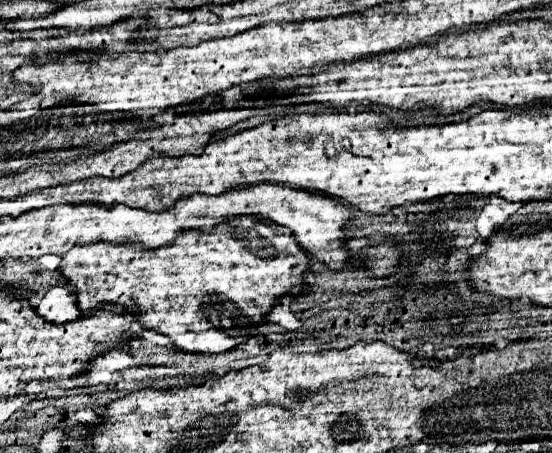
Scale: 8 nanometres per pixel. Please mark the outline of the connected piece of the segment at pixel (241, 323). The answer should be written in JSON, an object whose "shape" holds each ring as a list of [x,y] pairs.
{"shape":[[[240,216],[236,220],[230,220],[230,222],[224,222],[220,224],[212,234],[204,234],[204,232],[198,232],[198,230],[190,230],[190,232],[182,232],[172,246],[166,246],[166,248],[158,248],[158,250],[144,250],[144,248],[136,248],[132,244],[104,244],[104,242],[98,242],[98,244],[88,244],[88,246],[74,246],[70,252],[66,252],[62,256],[62,274],[74,282],[76,286],[76,296],[78,296],[78,308],[82,312],[88,312],[90,308],[96,310],[98,306],[102,304],[122,304],[126,308],[130,308],[132,312],[136,312],[140,318],[142,318],[142,324],[150,330],[156,330],[160,334],[166,334],[168,338],[172,338],[180,350],[184,352],[204,352],[204,354],[220,354],[220,352],[228,352],[232,348],[238,348],[242,344],[246,344],[248,338],[256,336],[256,326],[262,326],[266,322],[266,316],[268,312],[280,304],[280,298],[284,296],[298,296],[298,294],[304,294],[306,288],[304,288],[304,274],[308,272],[308,256],[306,252],[298,246],[298,242],[294,240],[292,232],[288,228],[282,228],[278,224],[266,224],[264,220],[258,220],[256,216]]]}

